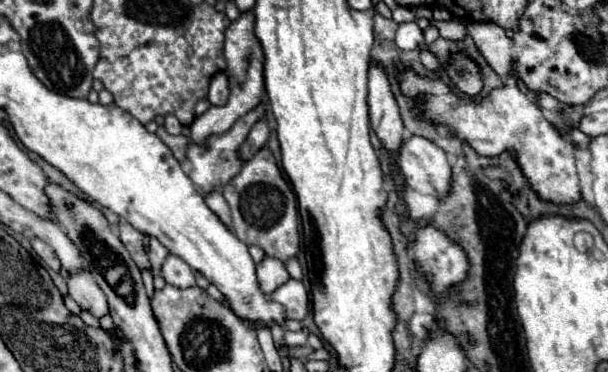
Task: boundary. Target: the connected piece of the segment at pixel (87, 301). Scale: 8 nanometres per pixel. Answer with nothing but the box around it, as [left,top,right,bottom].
[67,270,107,316]

